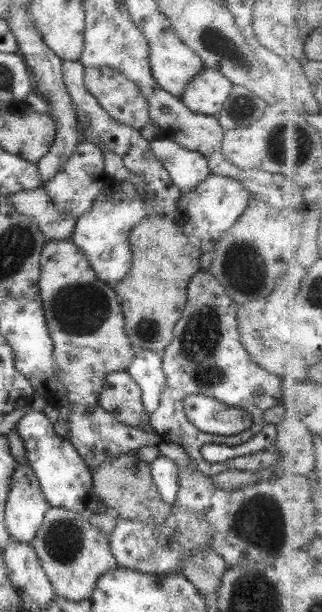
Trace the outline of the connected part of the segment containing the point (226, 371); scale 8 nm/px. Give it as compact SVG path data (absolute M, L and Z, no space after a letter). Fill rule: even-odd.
M201 267L191 278L185 309L181 319L174 325L173 339L161 355L161 369L166 375L166 382L160 393L159 406L153 414L149 414L149 424L161 442L183 447L183 451L189 453L194 461L195 469L209 477L226 470L261 473L261 467L241 465L241 459L237 458L224 461L225 465L207 461L202 450L206 444L237 446L246 443L250 435L260 433L272 415L272 410L281 407L283 401L282 378L257 365L239 339L236 318L239 306L209 270ZM192 393L214 397L227 406L243 409L252 416L251 427L245 434L238 436L202 433L187 420L183 409L183 400Z

